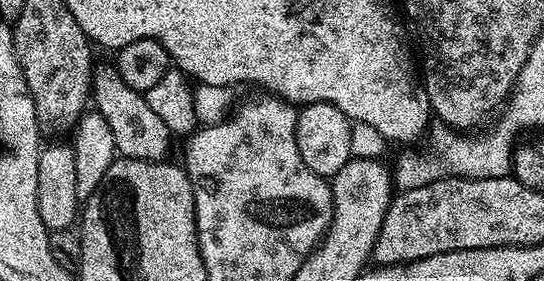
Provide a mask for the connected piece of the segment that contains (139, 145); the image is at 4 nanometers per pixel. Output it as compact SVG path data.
M97 63L91 82L91 95L95 111L104 116L112 129L118 154L124 158L163 161L170 148L170 129L156 112L149 108L145 95L125 84L117 65Z

